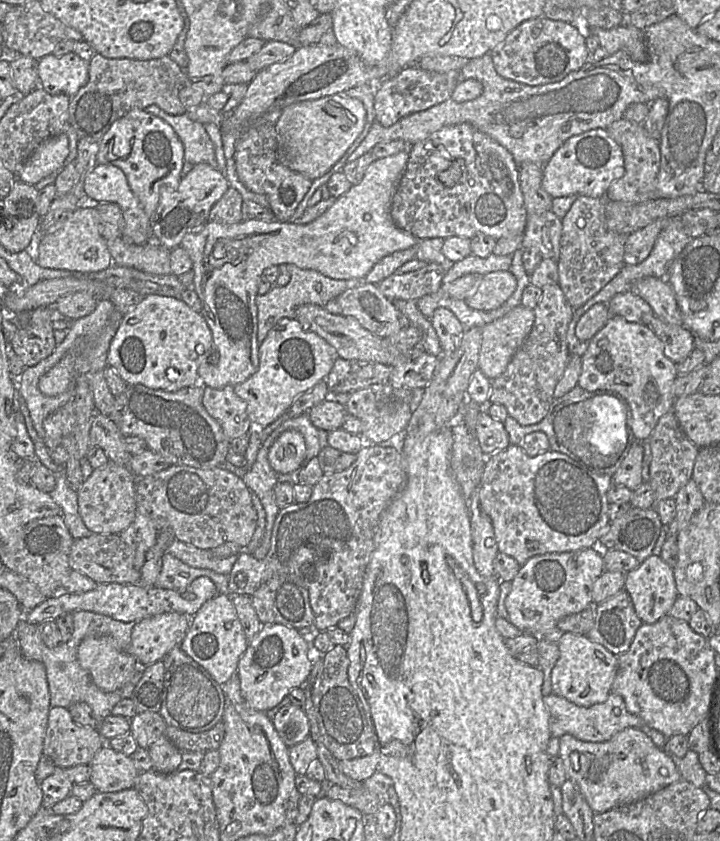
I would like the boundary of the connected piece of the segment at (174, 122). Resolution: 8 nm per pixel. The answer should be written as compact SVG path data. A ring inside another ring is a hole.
M149 105L146 112L168 123L184 147L184 160L193 165L207 163L217 168L215 150L202 124L191 120L185 113L171 115L156 105Z

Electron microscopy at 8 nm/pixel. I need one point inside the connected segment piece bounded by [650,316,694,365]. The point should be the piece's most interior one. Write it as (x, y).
(678, 342)

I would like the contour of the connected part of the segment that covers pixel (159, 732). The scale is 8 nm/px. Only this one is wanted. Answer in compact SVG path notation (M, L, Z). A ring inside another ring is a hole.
M138 712L130 723L130 733L140 748L148 749L165 738L167 724L158 712Z

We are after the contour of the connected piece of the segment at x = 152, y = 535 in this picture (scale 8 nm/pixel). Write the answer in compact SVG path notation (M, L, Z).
M137 506L137 513L131 525L120 533L120 537L130 547L133 553L133 563L136 570L141 571L147 552L157 541L158 527Z

